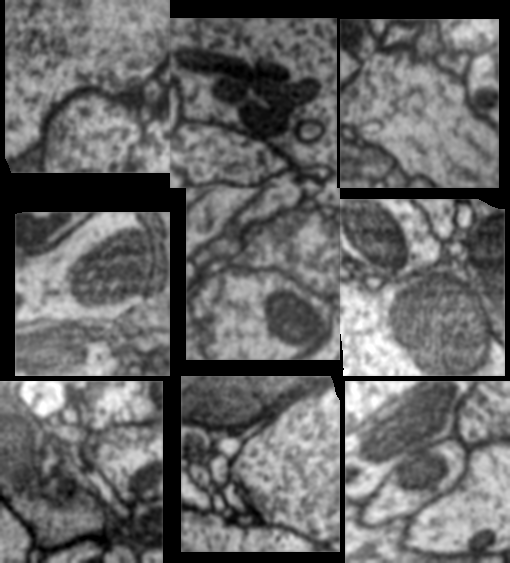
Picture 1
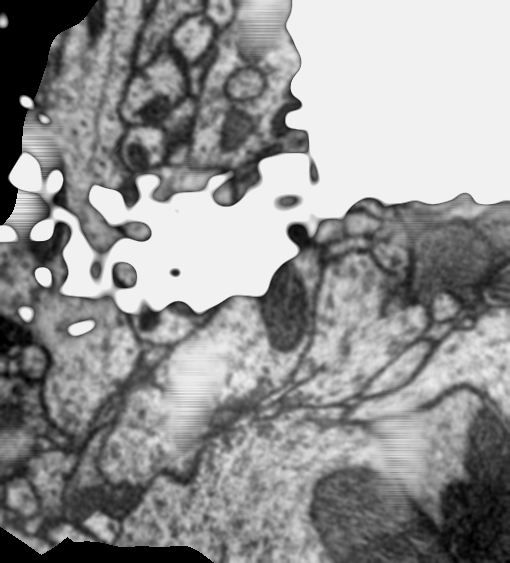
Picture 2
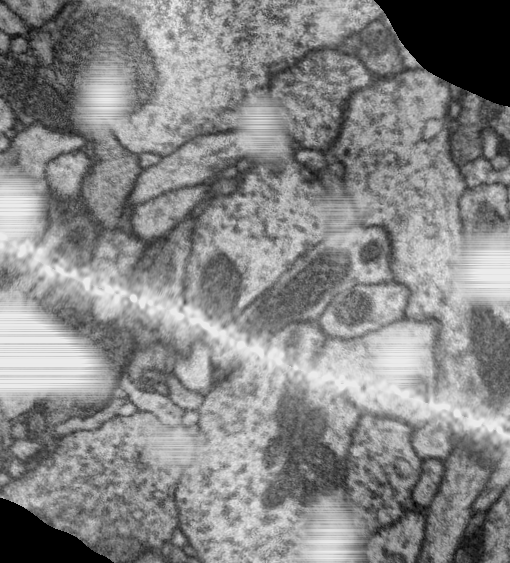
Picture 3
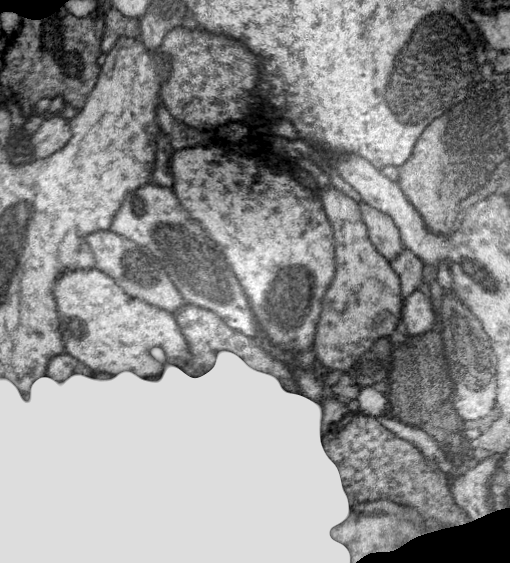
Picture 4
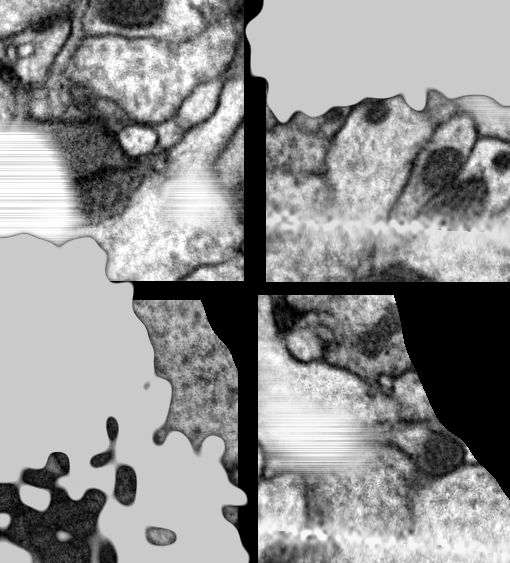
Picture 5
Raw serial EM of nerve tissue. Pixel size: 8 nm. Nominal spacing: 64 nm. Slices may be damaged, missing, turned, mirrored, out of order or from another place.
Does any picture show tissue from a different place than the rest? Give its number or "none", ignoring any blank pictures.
none

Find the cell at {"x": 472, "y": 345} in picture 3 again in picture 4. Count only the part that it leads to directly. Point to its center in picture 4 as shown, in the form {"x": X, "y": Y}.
{"x": 32, "y": 216}

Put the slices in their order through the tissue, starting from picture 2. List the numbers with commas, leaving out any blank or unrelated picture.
2, 5, 4, 1, 3

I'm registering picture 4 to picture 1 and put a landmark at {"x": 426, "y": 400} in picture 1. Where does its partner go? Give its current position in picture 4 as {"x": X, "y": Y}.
{"x": 220, "y": 275}

